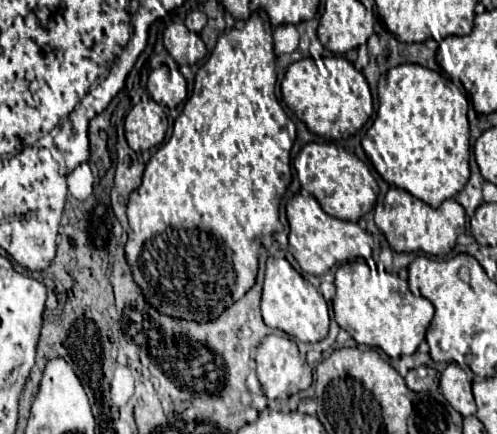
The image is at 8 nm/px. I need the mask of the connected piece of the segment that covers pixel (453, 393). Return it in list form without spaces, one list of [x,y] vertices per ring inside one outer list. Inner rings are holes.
[[[450,363],[440,375],[440,391],[446,401],[464,417],[476,415],[476,403],[472,397],[472,383],[458,363]]]

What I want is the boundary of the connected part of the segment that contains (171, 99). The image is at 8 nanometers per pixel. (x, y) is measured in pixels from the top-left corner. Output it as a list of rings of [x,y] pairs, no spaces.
[[[164,63],[162,67],[150,73],[148,91],[156,103],[168,109],[176,109],[188,97],[184,75],[176,67],[170,67],[170,63]]]

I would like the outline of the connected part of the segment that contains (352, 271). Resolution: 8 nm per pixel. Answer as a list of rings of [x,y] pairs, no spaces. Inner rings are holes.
[[[373,257],[366,261],[358,259],[342,263],[338,267],[332,309],[336,323],[348,331],[356,343],[380,347],[390,359],[412,355],[424,341],[426,329],[434,317],[434,307],[428,299],[414,297],[408,289],[407,280],[401,279],[397,274],[378,272]]]

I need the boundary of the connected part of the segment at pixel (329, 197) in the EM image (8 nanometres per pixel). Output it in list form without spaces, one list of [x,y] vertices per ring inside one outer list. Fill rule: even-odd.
[[[308,143],[294,159],[294,167],[298,173],[300,185],[318,199],[320,207],[324,207],[328,215],[336,215],[338,219],[358,221],[374,207],[374,201],[378,195],[376,181],[368,171],[368,167],[354,153],[348,153],[344,147],[334,143],[322,143],[322,145]]]

